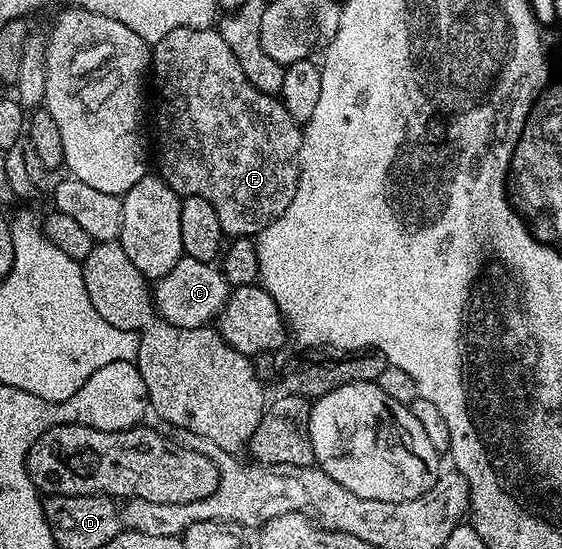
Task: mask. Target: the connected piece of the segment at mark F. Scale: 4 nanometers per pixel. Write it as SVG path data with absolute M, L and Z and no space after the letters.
M212 28L170 30L170 34L166 34L166 38L162 38L154 45L151 54L150 80L153 85L156 83L156 140L160 143L160 149L157 152L155 149L154 160L155 163L156 160L160 163L160 169L158 169L160 179L165 180L181 198L186 196L206 198L206 202L210 202L210 206L214 206L214 210L218 214L218 222L222 222L225 237L250 236L255 238L259 236L266 225L274 222L274 218L278 218L284 213L286 206L290 206L290 198L294 198L294 194L298 190L300 151L304 137L301 121L294 119L290 110L286 110L283 100L275 95L260 92L253 86L250 78L246 78L246 74L242 72L240 59L234 54L234 50L230 50L230 46L226 46L219 31Z

